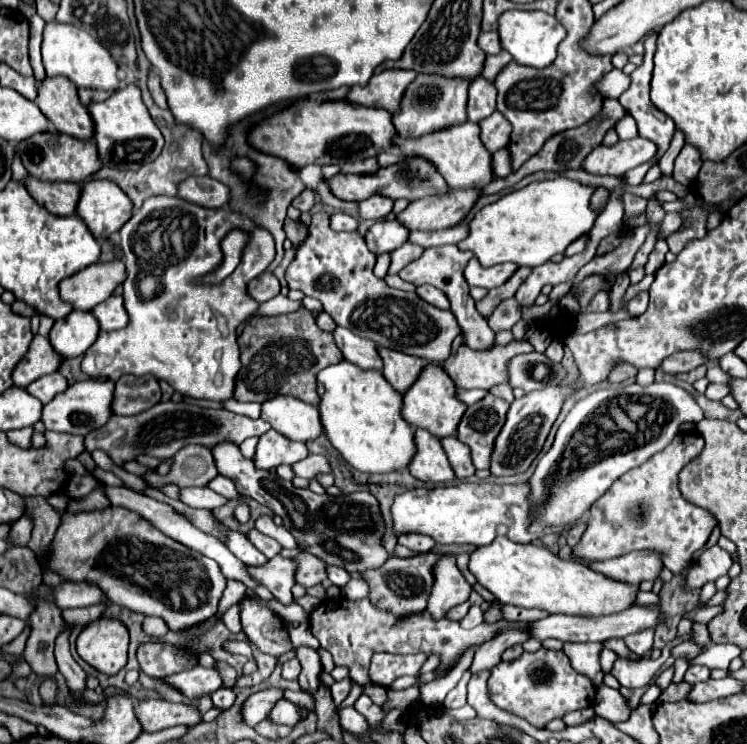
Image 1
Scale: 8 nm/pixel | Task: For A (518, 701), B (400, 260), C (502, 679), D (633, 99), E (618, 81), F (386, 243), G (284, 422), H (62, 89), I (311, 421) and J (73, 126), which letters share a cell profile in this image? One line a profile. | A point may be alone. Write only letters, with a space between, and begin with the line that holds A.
A C
B
D
E
F
G I
H J

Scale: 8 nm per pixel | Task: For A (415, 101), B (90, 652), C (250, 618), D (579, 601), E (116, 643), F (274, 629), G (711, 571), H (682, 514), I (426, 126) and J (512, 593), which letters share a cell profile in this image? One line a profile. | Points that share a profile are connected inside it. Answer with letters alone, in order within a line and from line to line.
A I
B E
C F
D J
G
H

